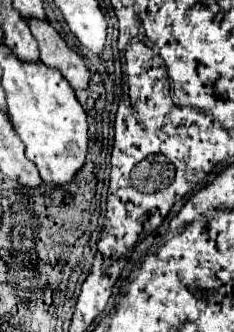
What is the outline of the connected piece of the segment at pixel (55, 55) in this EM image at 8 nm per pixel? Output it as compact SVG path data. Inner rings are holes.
M33 18L29 20L29 28L33 38L39 44L41 62L57 68L73 88L85 90L91 78L91 72L87 70L83 58L65 44L65 40L57 34L57 30L47 20Z

